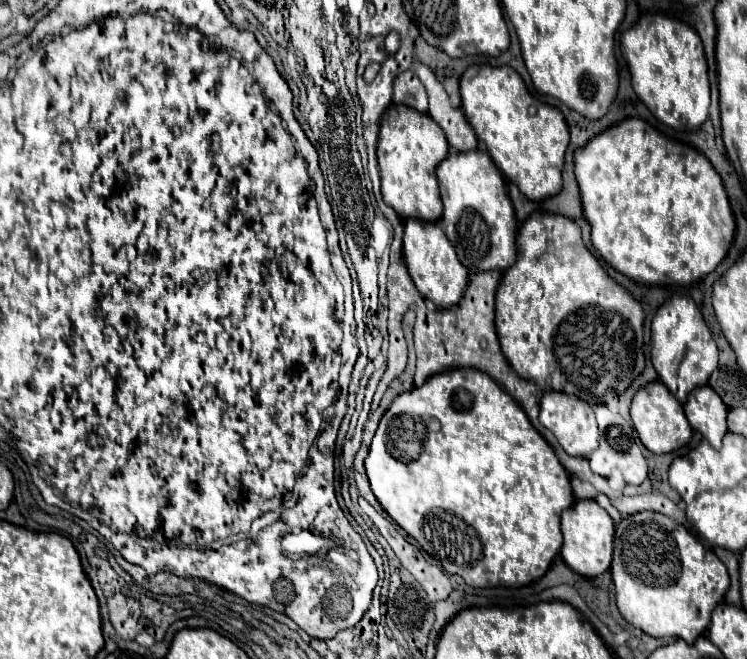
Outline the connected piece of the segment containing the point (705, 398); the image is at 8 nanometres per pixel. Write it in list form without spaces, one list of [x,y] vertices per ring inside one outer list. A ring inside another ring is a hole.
[[[703,385],[701,389],[693,389],[683,409],[691,427],[699,431],[713,449],[721,449],[721,439],[727,433],[727,407],[721,397],[709,385]]]

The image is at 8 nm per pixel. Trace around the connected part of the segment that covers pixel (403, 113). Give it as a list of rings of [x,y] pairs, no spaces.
[[[391,105],[379,127],[377,141],[377,161],[381,171],[383,201],[397,211],[403,219],[425,219],[439,221],[443,213],[443,203],[439,197],[439,187],[435,179],[435,165],[449,153],[447,139],[441,127],[425,113],[417,113],[407,105]]]

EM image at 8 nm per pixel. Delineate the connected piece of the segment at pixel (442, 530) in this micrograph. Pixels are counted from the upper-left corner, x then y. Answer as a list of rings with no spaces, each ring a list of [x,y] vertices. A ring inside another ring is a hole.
[[[477,369],[443,371],[443,373],[429,377],[429,381],[425,381],[425,385],[413,387],[411,391],[401,393],[379,421],[377,433],[371,441],[369,455],[365,459],[365,469],[367,469],[367,477],[371,481],[371,489],[377,497],[377,501],[381,503],[381,507],[387,511],[387,515],[403,531],[407,531],[407,535],[417,539],[417,543],[433,559],[437,559],[447,573],[461,575],[465,579],[465,583],[471,587],[497,587],[497,585],[521,587],[521,585],[529,585],[531,581],[543,577],[563,543],[561,513],[575,503],[573,493],[571,493],[569,473],[563,469],[563,465],[559,463],[557,455],[547,445],[547,441],[531,425],[531,421],[525,415],[525,411],[521,409],[521,405],[517,405],[517,401],[513,401],[509,397],[509,393],[505,393],[487,373],[477,371]]]

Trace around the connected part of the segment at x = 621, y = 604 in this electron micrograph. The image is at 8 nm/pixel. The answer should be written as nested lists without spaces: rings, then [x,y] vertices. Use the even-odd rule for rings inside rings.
[[[653,511],[629,515],[617,525],[611,577],[615,583],[617,609],[627,623],[655,639],[679,637],[687,643],[693,643],[709,627],[715,605],[723,601],[723,595],[729,589],[729,575],[719,557],[711,549],[705,549],[683,525]]]

